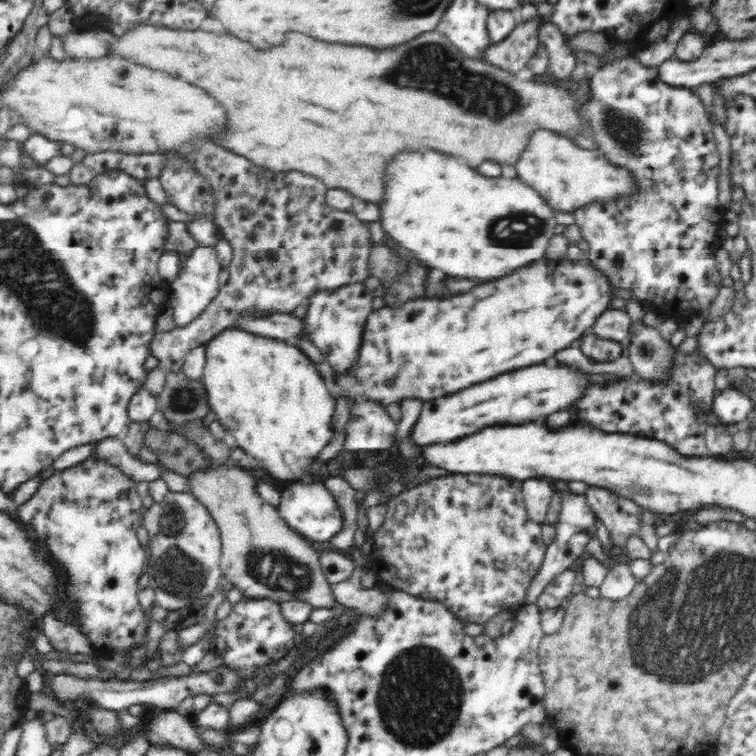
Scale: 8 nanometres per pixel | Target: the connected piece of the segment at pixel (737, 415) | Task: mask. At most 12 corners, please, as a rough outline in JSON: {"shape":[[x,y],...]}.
{"shape":[[735,388],[713,397],[724,422],[745,423],[754,401]]}

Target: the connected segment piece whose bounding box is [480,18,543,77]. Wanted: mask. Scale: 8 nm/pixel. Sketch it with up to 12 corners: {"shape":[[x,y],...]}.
{"shape":[[540,18],[484,49],[480,61],[518,74],[539,47]]}

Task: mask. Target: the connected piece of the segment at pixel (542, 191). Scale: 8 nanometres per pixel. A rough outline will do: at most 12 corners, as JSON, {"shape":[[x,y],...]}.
{"shape":[[536,128],[514,164],[553,211],[630,192],[600,151]]}

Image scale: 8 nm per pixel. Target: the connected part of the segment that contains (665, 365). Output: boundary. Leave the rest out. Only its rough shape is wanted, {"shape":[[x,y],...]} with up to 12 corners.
{"shape":[[631,321],[628,358],[639,380],[673,383],[678,351],[658,328]]}

